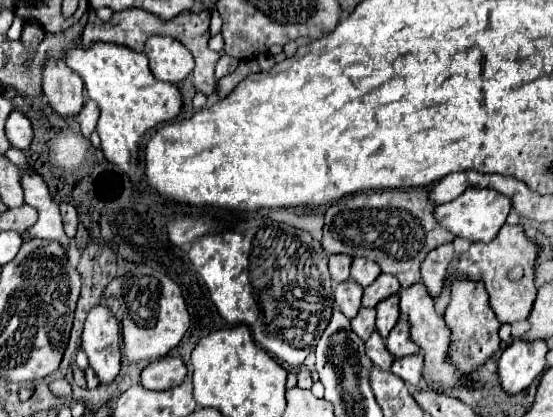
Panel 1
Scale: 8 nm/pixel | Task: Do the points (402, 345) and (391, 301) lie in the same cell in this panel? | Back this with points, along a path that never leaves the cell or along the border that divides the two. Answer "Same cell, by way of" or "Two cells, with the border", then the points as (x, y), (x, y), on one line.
Two cells, with the border (385, 339), (388, 337), (388, 334), (392, 331), (392, 328), (394, 328), (394, 326), (398, 323), (399, 317), (402, 316)

